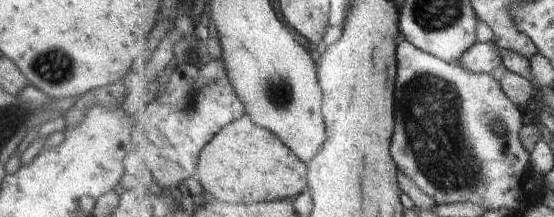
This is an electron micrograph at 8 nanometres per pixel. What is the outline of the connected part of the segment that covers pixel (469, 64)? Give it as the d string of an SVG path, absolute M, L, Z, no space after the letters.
M491 41L488 43L477 42L474 48L468 51L460 63L466 70L475 73L488 73L494 75L498 80L507 71L502 57L500 45Z

